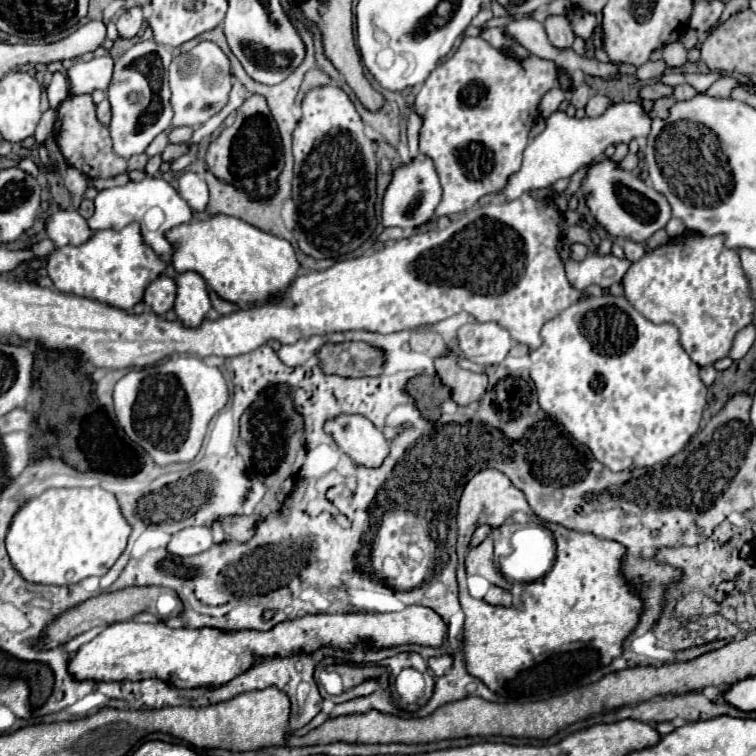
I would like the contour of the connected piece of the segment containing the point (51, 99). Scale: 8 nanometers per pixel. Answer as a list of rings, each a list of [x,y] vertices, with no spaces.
[[[53,73],[51,83],[47,87],[49,109],[57,109],[67,99],[67,83],[63,73]]]

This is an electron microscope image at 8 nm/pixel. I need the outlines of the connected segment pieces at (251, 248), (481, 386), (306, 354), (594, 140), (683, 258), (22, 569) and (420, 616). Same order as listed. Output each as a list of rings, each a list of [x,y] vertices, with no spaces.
[[[215,215],[207,221],[193,221],[169,231],[167,239],[175,245],[175,271],[199,273],[213,291],[231,303],[259,303],[269,295],[281,295],[299,271],[299,263],[289,241],[235,217]]]
[[[445,353],[435,359],[435,371],[445,385],[453,391],[453,401],[467,405],[477,401],[487,389],[487,375],[463,369],[459,365],[459,355]]]
[[[319,335],[309,337],[309,339],[299,339],[293,345],[281,345],[277,355],[285,365],[297,367],[297,365],[305,363],[309,357],[313,357],[323,343],[327,343],[327,337],[319,337]]]
[[[641,101],[633,103],[613,103],[607,107],[607,111],[595,119],[591,117],[567,117],[561,111],[555,111],[551,117],[547,117],[547,127],[541,135],[537,135],[527,149],[523,151],[523,165],[517,173],[509,175],[505,187],[497,191],[499,201],[513,201],[521,197],[523,193],[551,187],[557,179],[571,177],[577,169],[591,163],[593,159],[601,157],[603,151],[609,145],[619,143],[631,143],[633,139],[645,139],[651,131],[651,117],[643,109]]]
[[[685,233],[671,239],[663,247],[645,253],[639,261],[631,263],[623,277],[623,287],[625,297],[641,315],[653,323],[673,323],[679,329],[679,343],[697,365],[713,365],[717,359],[727,357],[737,331],[751,323],[753,299],[749,295],[749,285],[737,251],[723,245],[723,235],[705,237],[699,233]]]
[[[95,485],[95,487],[73,487],[73,489],[47,489],[39,497],[33,497],[13,517],[5,543],[9,557],[23,579],[43,585],[75,585],[87,577],[105,575],[125,551],[129,535],[131,527],[125,515],[121,515],[117,497],[111,491]]]
[[[405,607],[399,613],[347,613],[347,615],[305,615],[295,621],[285,621],[271,631],[235,631],[223,633],[217,629],[173,629],[167,625],[153,625],[141,621],[121,621],[105,627],[93,641],[79,647],[75,657],[69,661],[69,673],[77,679],[93,679],[93,681],[139,681],[139,679],[171,679],[175,687],[209,687],[223,685],[231,681],[235,675],[243,673],[251,667],[255,655],[291,655],[297,651],[315,651],[319,645],[331,645],[335,649],[351,649],[361,639],[373,643],[375,649],[395,647],[403,643],[419,643],[429,647],[439,647],[446,638],[446,625],[443,619],[428,607]]]

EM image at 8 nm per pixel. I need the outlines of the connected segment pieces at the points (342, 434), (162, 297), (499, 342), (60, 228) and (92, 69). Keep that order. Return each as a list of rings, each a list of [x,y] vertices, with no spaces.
[[[337,415],[337,419],[325,423],[325,431],[359,465],[379,467],[389,453],[385,435],[363,415]]]
[[[159,275],[147,289],[143,297],[145,305],[149,305],[157,315],[165,315],[175,301],[175,281],[171,277]]]
[[[471,323],[457,331],[459,353],[475,365],[499,365],[511,351],[509,331],[497,323]]]
[[[75,209],[53,211],[45,219],[45,233],[47,233],[47,239],[55,243],[55,247],[81,245],[91,237],[91,229],[87,227],[87,221]]]
[[[111,55],[95,57],[87,63],[75,61],[75,65],[67,69],[69,91],[73,95],[93,93],[95,89],[107,91],[111,79],[113,79],[113,63],[115,63],[115,57],[111,57]]]

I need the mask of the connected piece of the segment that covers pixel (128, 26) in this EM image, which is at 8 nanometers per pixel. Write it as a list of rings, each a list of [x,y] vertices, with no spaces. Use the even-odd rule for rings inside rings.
[[[131,7],[131,9],[127,9],[127,11],[119,17],[119,21],[117,21],[117,31],[119,31],[119,35],[125,37],[125,39],[139,35],[141,27],[143,27],[143,9],[141,9],[141,7]]]

